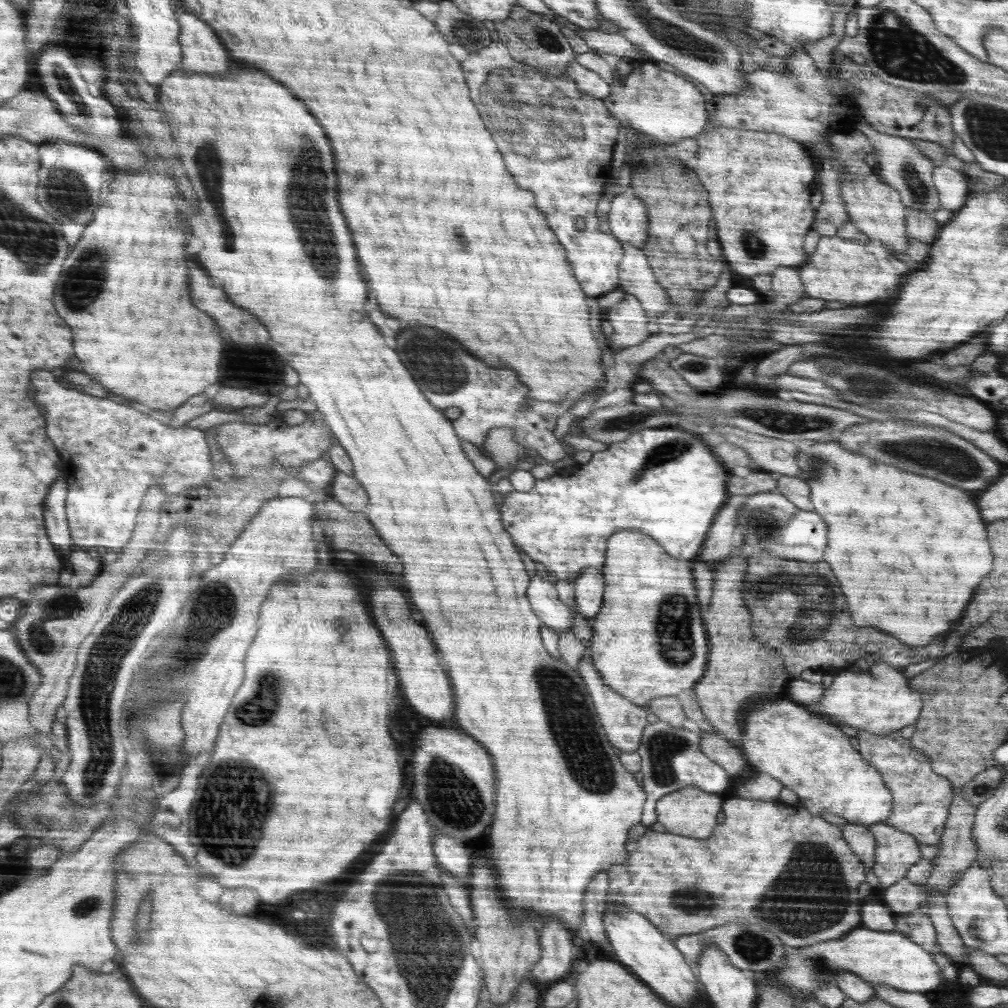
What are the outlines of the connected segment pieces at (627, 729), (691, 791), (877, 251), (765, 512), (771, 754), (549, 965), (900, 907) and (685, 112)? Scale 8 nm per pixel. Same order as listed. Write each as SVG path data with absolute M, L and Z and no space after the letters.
M559 579L555 586L557 590L557 596L559 600L568 605L574 613L574 622L572 622L572 634L574 637L580 639L580 643L584 644L584 653L582 654L582 660L578 662L576 667L578 674L582 676L584 684L587 685L587 690L590 692L591 699L595 703L596 712L599 713L599 719L603 723L603 728L606 730L607 739L612 741L612 744L616 745L616 748L620 748L621 752L637 752L638 746L640 746L641 738L643 736L646 725L651 721L651 715L648 714L644 707L636 706L634 702L630 702L628 697L614 692L608 684L602 682L602 676L600 672L596 670L594 666L594 658L592 658L592 652L590 652L590 645L592 645L592 623L591 620L582 616L575 605L574 583L570 579Z
M688 785L658 802L658 821L668 833L706 840L716 826L720 808L722 798L719 793Z
M834 235L819 238L816 250L808 254L808 262L800 266L798 274L804 282L808 296L824 299L829 304L844 302L852 306L890 298L896 292L898 284L904 284L900 280L912 274L912 268L894 257L878 239L871 239L867 244L862 244Z
M766 491L748 495L744 507L738 509L736 529L744 538L742 542L754 544L783 559L818 562L826 550L826 524L822 518L814 510L801 509L783 493Z
M789 697L778 698L772 702L756 700L744 712L742 750L747 762L796 792L801 807L812 815L828 812L866 827L883 823L891 815L893 798L879 769L853 748L836 722L816 715L810 707L804 710Z
M556 920L546 922L544 936L544 960L536 963L532 971L533 982L542 987L563 980L572 971L573 962L580 956L580 941L572 940L570 932Z
M907 878L892 884L884 890L884 904L890 906L894 915L914 912L926 900L921 886L918 886Z
M644 64L642 68L635 69L626 77L624 84L614 86L614 92L604 99L619 126L630 126L648 140L656 144L674 144L682 138L695 137L706 128L708 112L706 112L706 99L694 84L684 80L682 76L674 74L674 70L661 65L656 68L654 64Z

